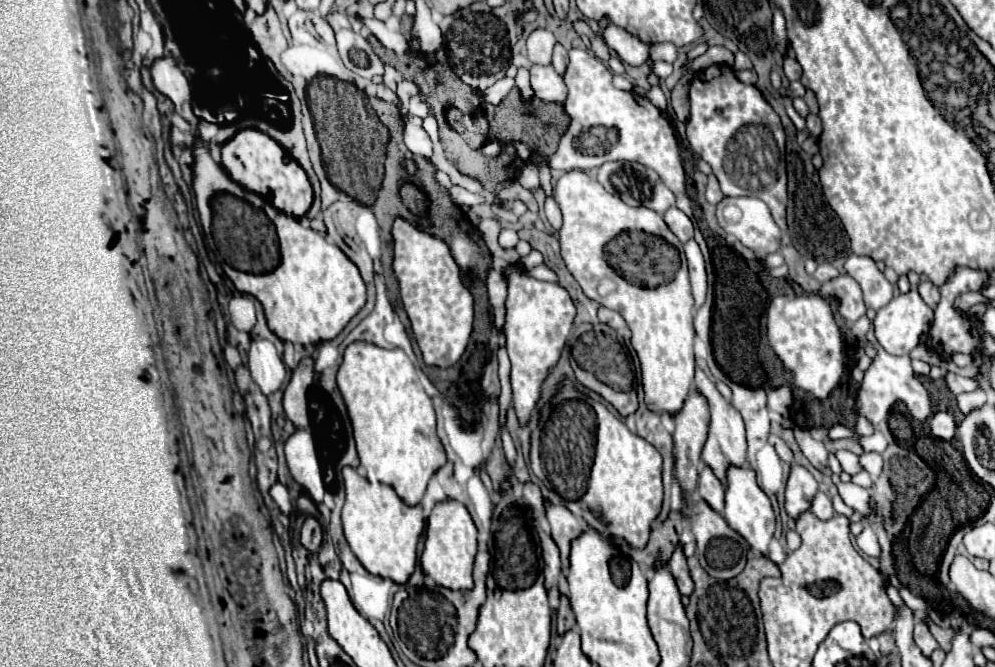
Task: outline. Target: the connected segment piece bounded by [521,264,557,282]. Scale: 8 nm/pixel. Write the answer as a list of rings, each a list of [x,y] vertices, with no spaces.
[[[543,264],[535,266],[535,268],[529,268],[529,270],[521,270],[521,274],[537,278],[537,280],[545,280],[545,282],[557,282],[557,276],[547,266],[543,266]]]

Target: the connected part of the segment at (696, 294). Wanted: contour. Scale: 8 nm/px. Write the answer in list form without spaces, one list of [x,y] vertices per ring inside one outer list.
[[[689,240],[685,244],[685,256],[689,264],[689,278],[691,278],[695,308],[701,308],[701,304],[705,302],[705,292],[707,292],[707,274],[705,274],[705,262],[703,262],[701,250],[695,240]]]

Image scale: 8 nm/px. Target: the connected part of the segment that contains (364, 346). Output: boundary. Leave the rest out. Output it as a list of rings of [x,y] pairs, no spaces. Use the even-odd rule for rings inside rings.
[[[353,342],[347,346],[343,364],[339,366],[337,386],[349,410],[357,453],[363,468],[367,470],[367,478],[371,482],[383,482],[393,486],[401,500],[405,500],[407,504],[419,504],[429,478],[447,462],[447,458],[443,444],[439,442],[435,432],[435,410],[431,398],[425,394],[409,356],[399,348],[385,350],[369,342]]]

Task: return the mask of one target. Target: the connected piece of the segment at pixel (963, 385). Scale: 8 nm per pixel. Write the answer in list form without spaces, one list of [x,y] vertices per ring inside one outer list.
[[[945,374],[945,382],[949,386],[949,390],[957,396],[963,392],[973,392],[979,388],[979,380],[977,378],[963,378],[959,374]]]

